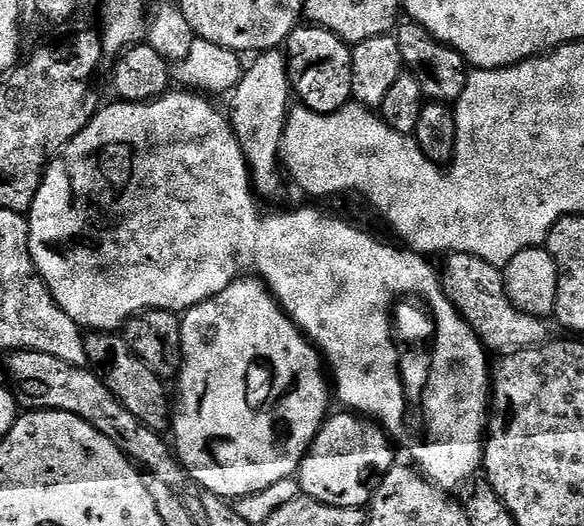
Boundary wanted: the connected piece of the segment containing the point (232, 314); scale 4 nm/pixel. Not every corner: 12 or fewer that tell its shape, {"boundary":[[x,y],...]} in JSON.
{"boundary":[[260,279],[181,316],[171,436],[242,498],[331,412],[316,344]]}

